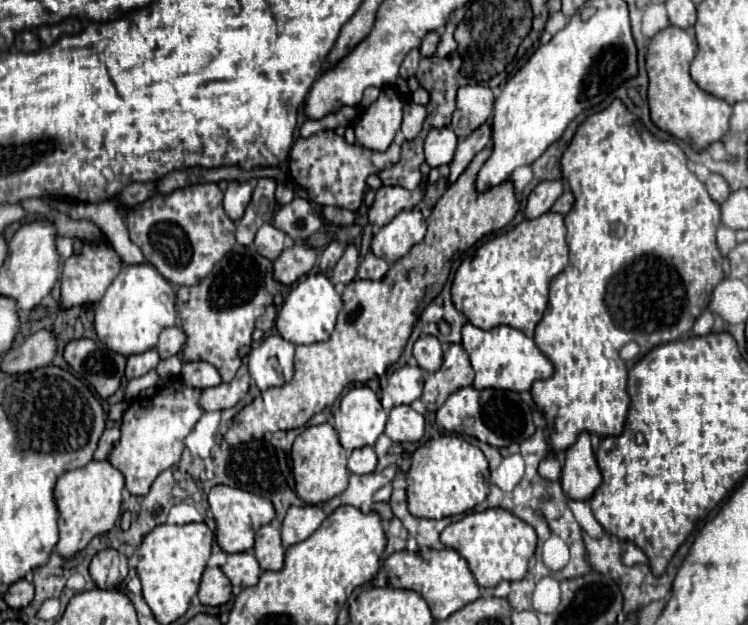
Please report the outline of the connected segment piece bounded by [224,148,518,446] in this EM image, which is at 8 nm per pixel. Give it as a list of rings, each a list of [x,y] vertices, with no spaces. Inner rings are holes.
[[[492,148],[478,152],[460,178],[436,202],[432,216],[428,218],[428,232],[424,240],[416,244],[408,256],[400,258],[381,280],[356,280],[346,286],[342,292],[344,308],[338,314],[330,340],[296,346],[292,380],[278,388],[268,388],[234,416],[232,426],[224,434],[224,440],[230,446],[260,440],[270,432],[304,426],[314,414],[332,406],[348,384],[381,377],[399,360],[414,322],[432,298],[442,292],[452,262],[484,236],[502,230],[518,212],[518,198],[510,182],[490,188],[484,194],[474,190],[476,174],[490,152]]]

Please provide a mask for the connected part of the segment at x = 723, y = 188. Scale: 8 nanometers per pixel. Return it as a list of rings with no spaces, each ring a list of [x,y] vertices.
[[[710,174],[708,180],[706,180],[706,188],[708,188],[710,198],[718,204],[724,204],[726,198],[730,196],[730,188],[728,188],[726,180],[720,174]]]

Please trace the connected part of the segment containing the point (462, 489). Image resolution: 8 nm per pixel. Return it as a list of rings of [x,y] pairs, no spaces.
[[[440,436],[422,444],[412,454],[412,466],[406,476],[408,476],[408,510],[412,512],[412,516],[418,516],[418,518],[440,520],[446,516],[472,512],[474,506],[484,502],[488,496],[488,480],[490,480],[488,460],[478,446],[472,446],[468,440],[460,436]]]

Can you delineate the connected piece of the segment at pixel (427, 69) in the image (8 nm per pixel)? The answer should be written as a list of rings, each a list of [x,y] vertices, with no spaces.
[[[446,32],[440,40],[436,54],[422,58],[416,72],[416,80],[430,92],[430,102],[426,104],[426,122],[430,122],[430,128],[444,128],[450,124],[458,90],[458,60],[456,56],[446,56],[454,54],[452,34]]]

